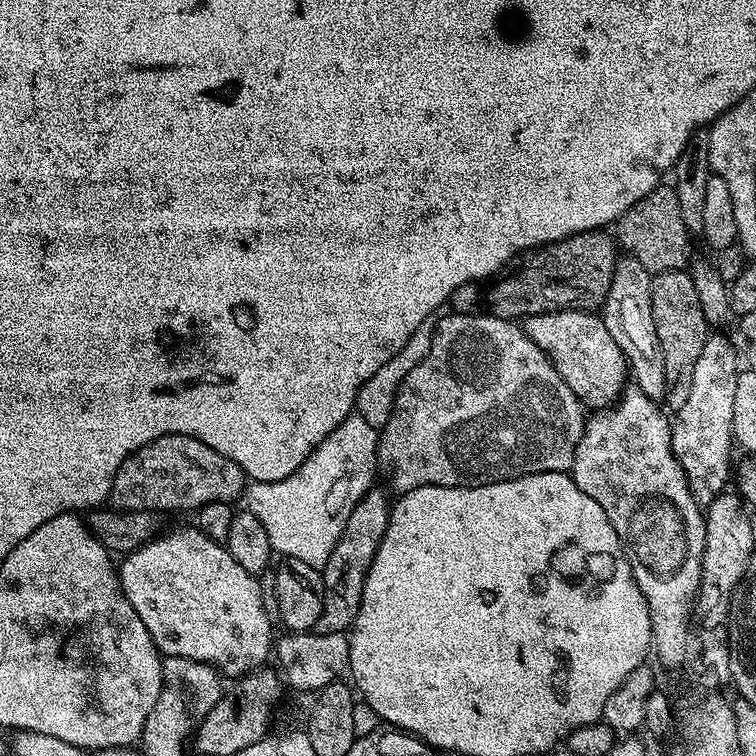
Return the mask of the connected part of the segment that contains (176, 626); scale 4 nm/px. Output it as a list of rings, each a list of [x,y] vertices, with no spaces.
[[[189,526],[189,528],[180,528],[177,532],[166,532],[149,540],[143,548],[137,548],[135,552],[127,553],[121,559],[124,561],[121,564],[119,561],[118,564],[120,589],[124,591],[124,597],[128,599],[130,606],[134,606],[138,618],[142,618],[146,630],[150,630],[150,638],[155,642],[156,647],[160,649],[164,656],[181,656],[182,658],[197,660],[203,664],[212,665],[213,668],[224,674],[227,674],[227,672],[244,674],[249,670],[259,669],[267,661],[264,660],[267,656],[269,659],[270,653],[274,648],[272,624],[268,621],[268,612],[264,609],[264,596],[260,593],[259,583],[261,581],[257,577],[250,575],[246,570],[242,570],[242,566],[238,566],[238,562],[234,562],[234,558],[228,553],[227,547],[221,541],[206,538],[206,534],[202,534],[199,528]]]

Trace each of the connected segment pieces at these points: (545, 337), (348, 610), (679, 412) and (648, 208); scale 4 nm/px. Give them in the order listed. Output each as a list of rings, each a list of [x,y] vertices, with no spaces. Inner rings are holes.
[[[595,311],[543,312],[527,317],[522,327],[548,355],[581,404],[592,410],[604,410],[620,399],[630,376],[628,362],[618,342],[610,338],[610,330],[606,330],[603,319]]]
[[[373,486],[360,499],[358,506],[350,510],[350,518],[346,518],[346,530],[342,530],[342,538],[338,538],[334,550],[330,550],[330,558],[326,558],[322,566],[324,601],[322,602],[322,614],[316,623],[319,631],[347,633],[351,629],[356,616],[360,613],[362,590],[366,586],[366,574],[386,534],[392,506],[393,501],[388,500],[387,494],[379,486]]]
[[[711,333],[701,357],[694,366],[693,385],[685,405],[675,411],[671,430],[671,448],[682,466],[691,494],[701,506],[712,503],[727,487],[732,476],[730,450],[732,439],[735,387],[740,373],[738,358],[731,342]],[[676,416],[676,420],[675,420]]]
[[[657,186],[653,192],[643,196],[637,204],[630,206],[614,225],[614,236],[619,247],[632,256],[646,270],[657,272],[679,272],[690,264],[688,241],[690,235],[682,220],[678,194],[672,186]]]

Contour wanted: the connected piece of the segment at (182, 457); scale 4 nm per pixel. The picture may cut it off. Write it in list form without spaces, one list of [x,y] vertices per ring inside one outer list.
[[[170,434],[142,446],[118,466],[110,504],[121,512],[191,513],[205,498],[233,498],[245,488],[246,477],[238,462],[226,458],[226,454],[218,454],[218,450],[210,450],[198,438]]]

